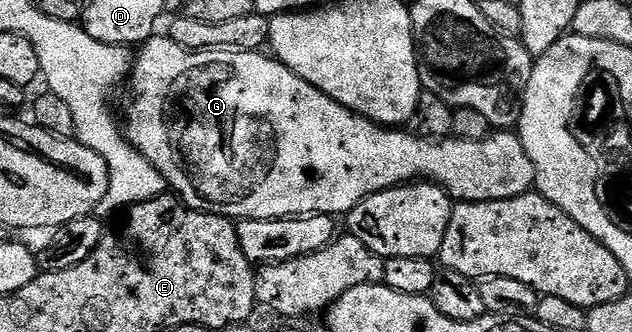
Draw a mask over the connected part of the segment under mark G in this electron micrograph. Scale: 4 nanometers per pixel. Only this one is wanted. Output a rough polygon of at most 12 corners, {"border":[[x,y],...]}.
{"border":[[155,35],[124,136],[183,205],[531,192],[514,131],[413,137],[255,52]]}

